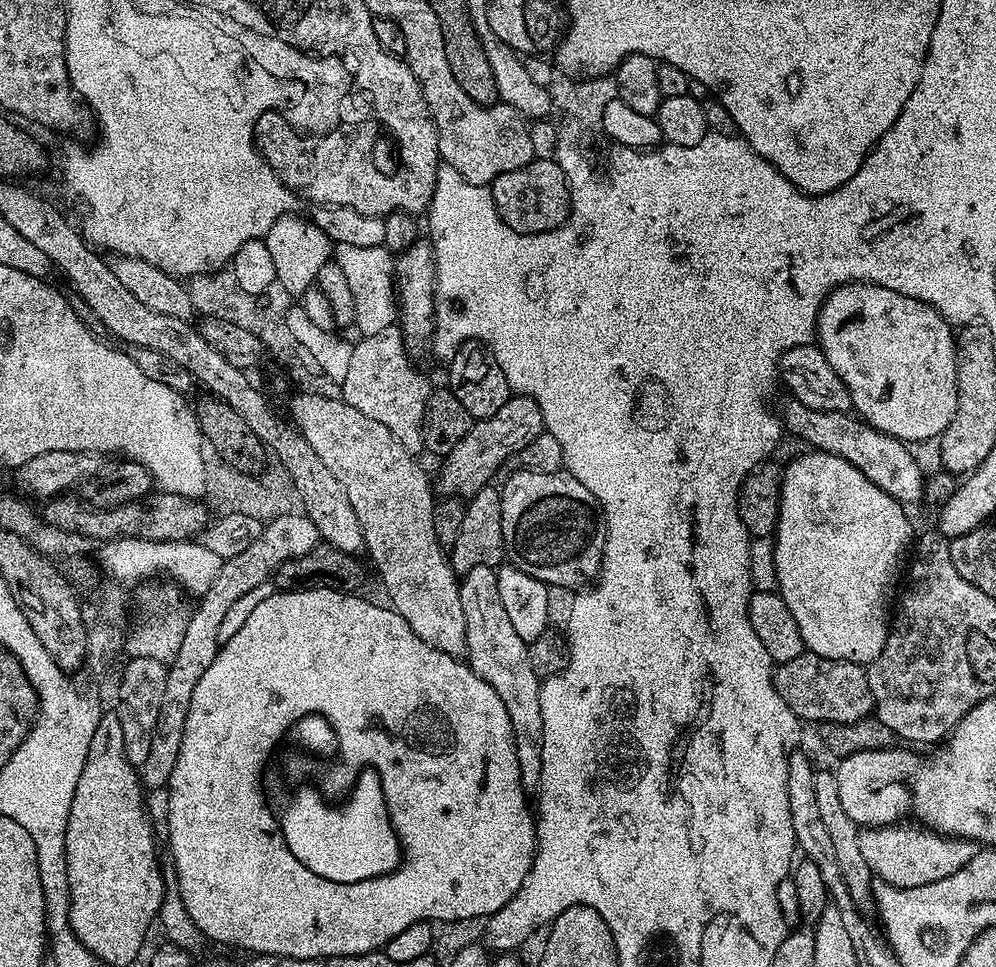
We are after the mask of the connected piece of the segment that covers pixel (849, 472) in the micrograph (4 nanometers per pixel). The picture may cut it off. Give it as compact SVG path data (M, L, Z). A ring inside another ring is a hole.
M804 450L801 456L796 456L788 465L783 465L780 473L780 509L778 510L778 522L774 533L775 544L774 570L777 572L776 587L783 598L784 604L790 606L790 614L794 614L794 622L798 622L798 630L802 630L802 642L805 649L813 652L815 656L821 656L827 660L845 660L865 666L871 664L878 654L882 654L882 646L888 637L888 625L890 623L890 600L888 604L888 587L900 568L900 555L908 544L908 516L905 505L899 500L886 494L862 470L857 470L846 462L846 458L838 458L834 454L826 454L815 450Z

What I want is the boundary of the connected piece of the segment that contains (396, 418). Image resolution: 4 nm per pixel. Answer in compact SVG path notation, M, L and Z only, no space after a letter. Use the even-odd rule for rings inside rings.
M393 324L375 334L363 335L358 340L353 343L347 375L341 384L341 397L362 414L369 415L374 422L386 426L403 448L413 454L419 453L423 449L421 424L425 402L432 385L413 365L415 363L408 355L399 325Z

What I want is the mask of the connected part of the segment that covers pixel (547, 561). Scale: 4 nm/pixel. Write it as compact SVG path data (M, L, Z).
M564 470L550 474L519 472L503 481L500 497L504 550L515 568L526 570L530 578L538 578L553 589L580 590L599 577L604 557L604 536L608 533L608 528L604 525L604 511L601 510L600 503L594 498L594 494L590 494L590 490L586 490L586 486L582 486L582 482L578 482L578 478L568 475Z

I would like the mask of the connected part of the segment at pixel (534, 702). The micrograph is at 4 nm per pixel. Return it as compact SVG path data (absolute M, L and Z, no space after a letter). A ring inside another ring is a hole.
M483 564L474 566L459 577L462 610L466 614L466 662L487 684L494 686L494 694L502 698L506 714L510 714L510 726L514 730L522 786L525 790L536 790L540 787L542 774L542 680L534 674L534 666L530 666L529 641L518 638L502 606L496 574L496 568Z

